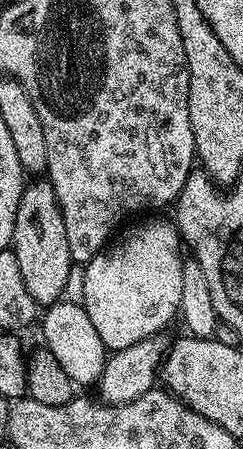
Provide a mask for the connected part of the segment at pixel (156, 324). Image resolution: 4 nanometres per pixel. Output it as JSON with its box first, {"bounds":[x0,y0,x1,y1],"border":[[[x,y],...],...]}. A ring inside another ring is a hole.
{"bounds":[82,216,184,351],"border":[[[160,216],[148,217],[152,218],[146,219],[145,222],[138,223],[137,226],[130,227],[124,235],[121,233],[107,249],[94,255],[94,257],[84,266],[84,301],[82,305],[84,310],[89,314],[90,321],[94,324],[94,329],[98,332],[98,336],[102,338],[102,344],[104,344],[109,351],[130,348],[130,344],[138,344],[138,340],[153,338],[155,334],[161,333],[161,331],[165,329],[163,326],[166,325],[172,317],[177,317],[180,308],[180,301],[182,300],[182,268],[184,262],[184,258],[182,257],[182,254],[180,254],[180,246],[182,250],[180,232],[176,229],[175,221],[168,219],[167,222],[164,218],[156,218]]]}

